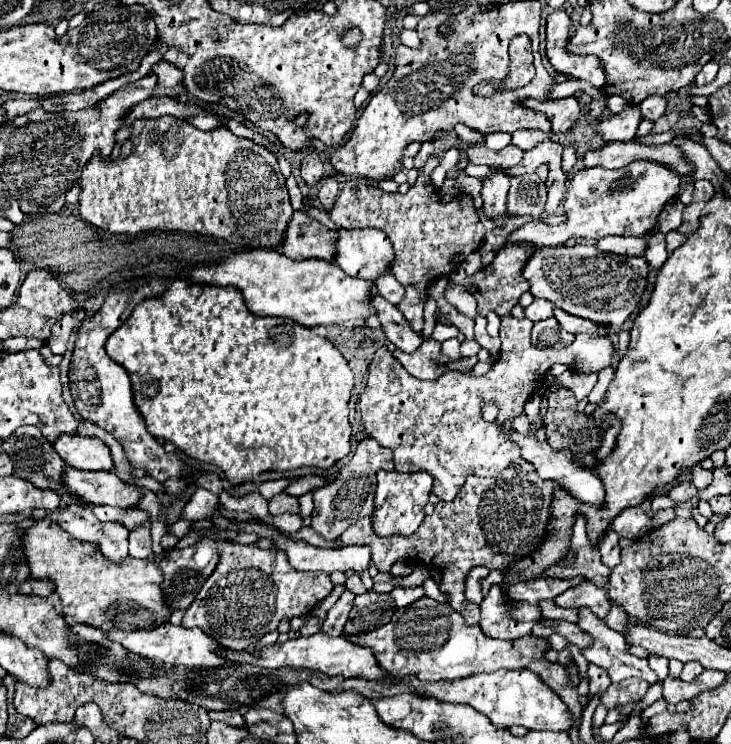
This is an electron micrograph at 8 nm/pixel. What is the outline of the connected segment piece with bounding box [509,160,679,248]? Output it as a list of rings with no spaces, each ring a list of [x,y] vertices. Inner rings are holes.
[[[637,160],[629,166],[623,166],[619,170],[603,170],[603,168],[585,168],[575,172],[573,180],[569,182],[569,190],[565,194],[563,206],[565,206],[565,224],[563,226],[546,226],[544,222],[529,222],[515,230],[509,236],[509,242],[529,242],[531,246],[561,246],[567,238],[603,238],[607,234],[625,234],[625,236],[645,236],[649,234],[655,224],[657,216],[665,208],[667,202],[671,202],[679,192],[679,174],[673,174],[669,166],[661,166],[661,162],[645,162]]]

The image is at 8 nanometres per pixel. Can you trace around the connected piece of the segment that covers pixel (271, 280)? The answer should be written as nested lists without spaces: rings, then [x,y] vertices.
[[[259,248],[241,252],[221,262],[219,266],[195,268],[193,282],[207,282],[213,286],[235,286],[241,290],[249,312],[257,316],[281,316],[299,322],[301,326],[363,326],[373,312],[373,282],[349,278],[339,266],[321,258],[293,260],[277,250]]]

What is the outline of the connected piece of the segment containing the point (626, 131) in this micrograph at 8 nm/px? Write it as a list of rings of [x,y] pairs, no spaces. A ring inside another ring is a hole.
[[[627,106],[621,114],[613,114],[609,118],[599,120],[597,124],[597,134],[605,142],[631,142],[635,138],[637,126],[641,122],[641,112],[637,106]]]

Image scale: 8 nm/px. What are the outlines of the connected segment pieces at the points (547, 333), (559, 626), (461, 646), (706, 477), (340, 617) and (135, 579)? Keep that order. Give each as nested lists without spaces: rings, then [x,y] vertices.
[[[551,316],[547,320],[535,322],[531,340],[535,346],[541,346],[541,348],[557,348],[559,344],[569,344],[573,340],[573,334],[561,330],[561,326],[557,326],[557,320]]]
[[[541,618],[543,626],[551,626],[557,634],[565,636],[571,644],[579,646],[579,648],[585,648],[591,644],[591,638],[577,626],[577,624],[571,624],[571,622],[565,622],[565,620],[547,620],[547,618]]]
[[[423,596],[419,600],[415,600],[413,604],[405,606],[405,608],[397,608],[391,622],[361,636],[361,638],[349,638],[355,644],[361,646],[369,646],[377,658],[377,662],[391,674],[397,678],[403,678],[407,674],[415,674],[419,680],[431,682],[431,680],[457,680],[457,678],[465,678],[471,674],[479,674],[479,672],[497,672],[501,668],[513,670],[513,668],[525,668],[529,662],[533,662],[535,658],[543,658],[543,652],[549,648],[545,638],[535,638],[525,636],[519,640],[493,640],[487,638],[479,626],[467,626],[463,616],[457,614],[449,604],[441,604],[437,600],[431,600],[429,596]]]
[[[697,465],[690,470],[689,476],[697,489],[704,489],[712,482],[713,475],[709,470],[704,470]]]
[[[345,590],[341,594],[341,598],[327,612],[327,618],[325,618],[323,626],[321,626],[321,632],[329,634],[329,636],[339,636],[343,632],[343,626],[347,622],[347,614],[349,614],[349,610],[353,606],[353,598],[355,598],[355,594],[351,594],[349,590]]]
[[[49,518],[25,528],[21,542],[31,578],[55,584],[55,594],[59,596],[67,618],[105,632],[113,628],[155,628],[169,620],[171,612],[165,606],[159,588],[161,570],[151,560],[135,560],[129,556],[129,562],[109,562],[99,550],[95,550],[93,544],[75,540]]]

